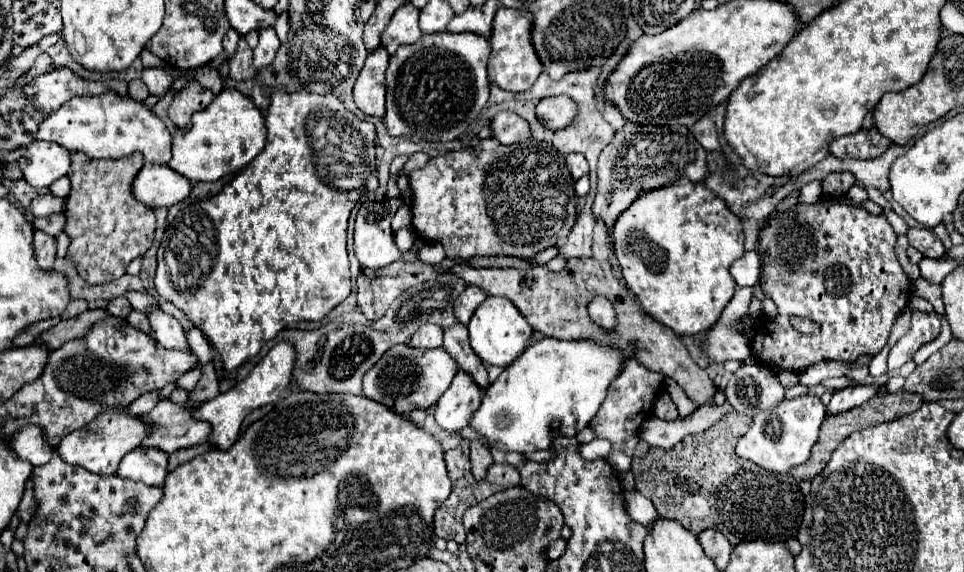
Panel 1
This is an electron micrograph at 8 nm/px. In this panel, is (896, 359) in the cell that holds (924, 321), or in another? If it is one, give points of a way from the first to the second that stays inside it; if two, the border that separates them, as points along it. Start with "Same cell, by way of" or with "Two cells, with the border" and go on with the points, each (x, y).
Same cell, by way of (896, 356)

